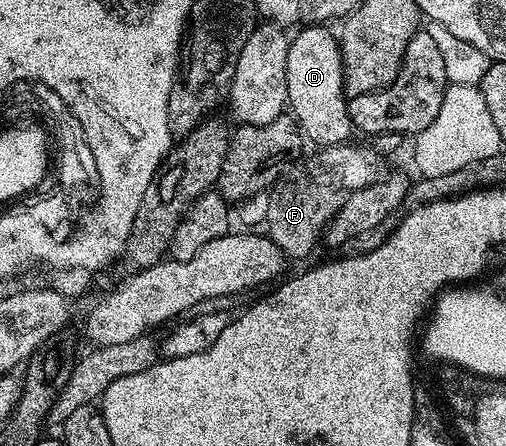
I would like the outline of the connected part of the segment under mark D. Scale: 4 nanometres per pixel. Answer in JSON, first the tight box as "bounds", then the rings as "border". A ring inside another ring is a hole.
{"bounds":[287,23,353,146],"border":[[[313,23],[304,26],[297,35],[292,36],[287,53],[287,93],[288,108],[302,130],[302,134],[315,142],[316,146],[346,144],[353,135],[348,113],[348,100],[344,95],[344,77],[342,75],[342,55],[338,36],[328,30],[328,26]]]}

